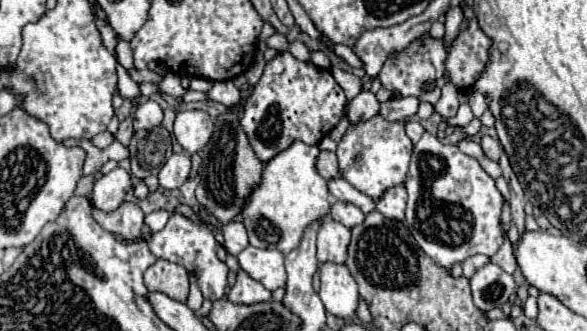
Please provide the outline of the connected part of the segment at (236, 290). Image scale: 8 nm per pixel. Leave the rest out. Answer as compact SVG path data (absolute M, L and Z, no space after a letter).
M238 272L236 284L232 286L228 300L234 304L256 304L256 302L268 302L272 298L272 292L268 292L260 282L252 280L246 272Z

